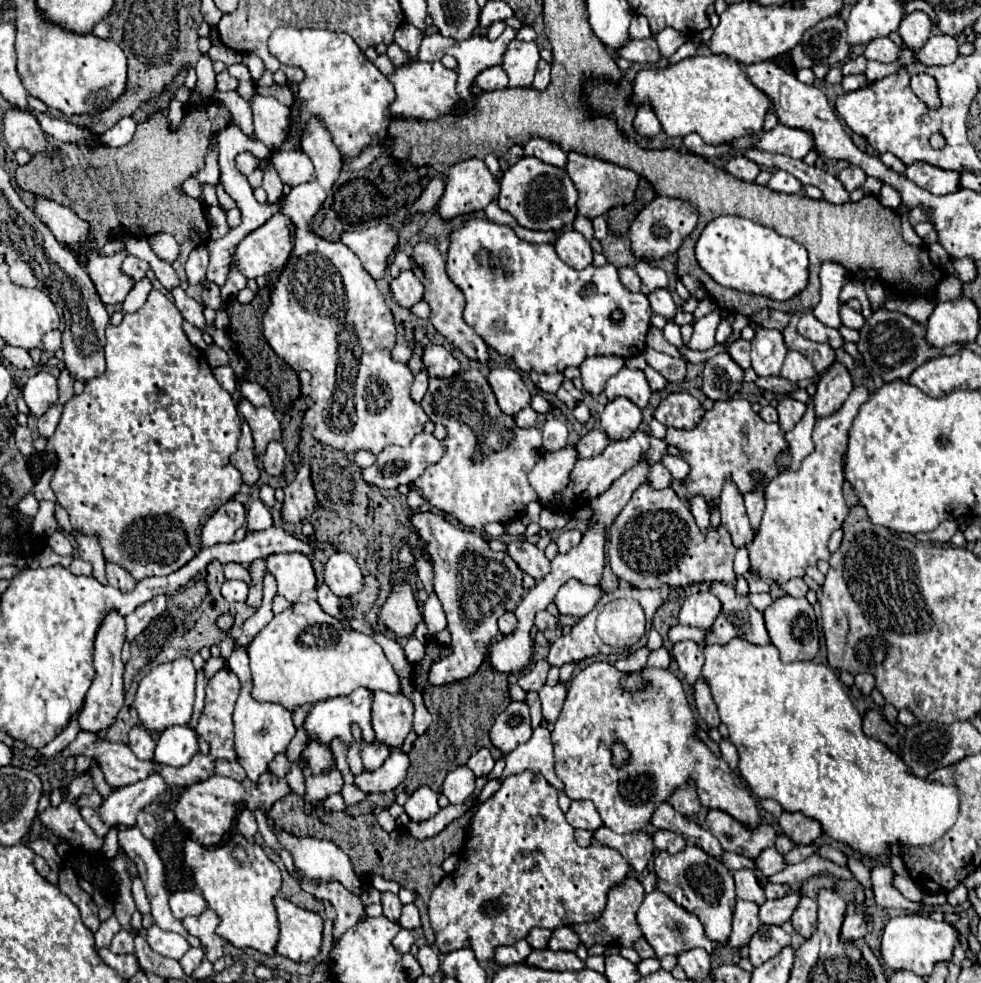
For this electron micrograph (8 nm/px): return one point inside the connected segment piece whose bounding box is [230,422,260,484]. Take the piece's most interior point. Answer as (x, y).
(244, 459)

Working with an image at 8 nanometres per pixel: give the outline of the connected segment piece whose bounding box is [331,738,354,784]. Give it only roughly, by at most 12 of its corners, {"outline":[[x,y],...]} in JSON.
{"outline":[[336,738],[331,750],[345,783],[353,784],[354,775],[347,763],[349,747]]}

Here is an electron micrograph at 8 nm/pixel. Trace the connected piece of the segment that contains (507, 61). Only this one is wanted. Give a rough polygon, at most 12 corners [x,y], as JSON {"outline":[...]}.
{"outline":[[512,40],[502,60],[510,88],[532,86],[536,42]]}

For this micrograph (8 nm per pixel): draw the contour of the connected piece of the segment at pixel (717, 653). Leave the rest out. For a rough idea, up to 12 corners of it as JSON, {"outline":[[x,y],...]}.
{"outline":[[704,646],[758,798],[862,858],[956,822],[830,666]]}

